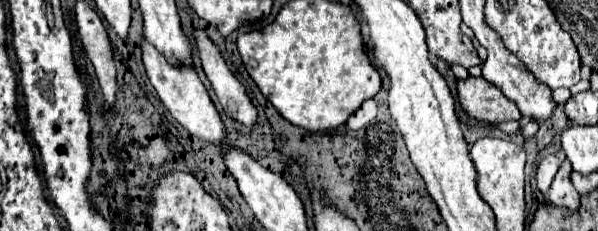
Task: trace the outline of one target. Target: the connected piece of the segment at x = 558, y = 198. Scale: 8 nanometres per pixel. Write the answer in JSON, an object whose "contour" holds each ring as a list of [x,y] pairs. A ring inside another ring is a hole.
{"contour":[[[565,159],[559,173],[555,175],[555,181],[553,181],[551,189],[549,189],[549,203],[575,211],[581,205],[581,195],[571,185],[569,173],[571,173],[571,163]]]}

